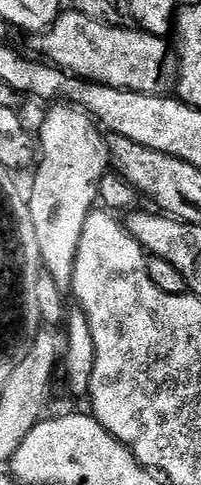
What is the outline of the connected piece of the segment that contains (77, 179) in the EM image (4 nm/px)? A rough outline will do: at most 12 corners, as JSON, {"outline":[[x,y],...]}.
{"outline":[[56,103],[26,198],[43,270],[72,287],[109,172],[105,136]]}

